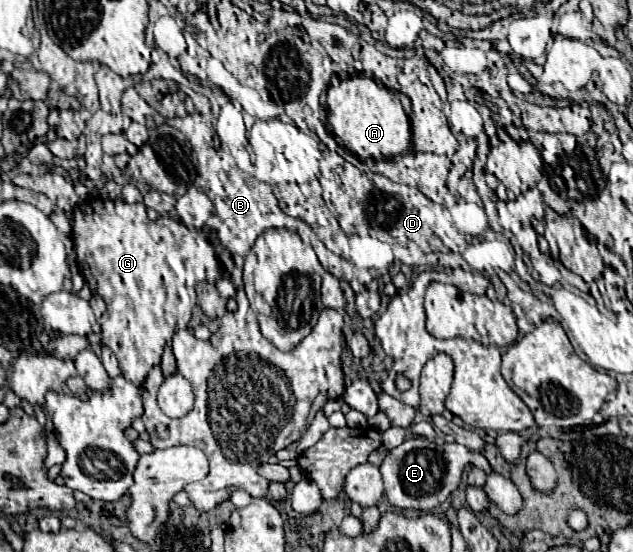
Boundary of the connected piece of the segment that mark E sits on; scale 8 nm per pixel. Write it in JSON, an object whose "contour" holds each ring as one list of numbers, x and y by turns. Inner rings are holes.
{"contour":[[411,436,401,446,393,448,381,464,385,496,399,510,433,510,459,486,469,458,471,450,457,442,435,444]]}

